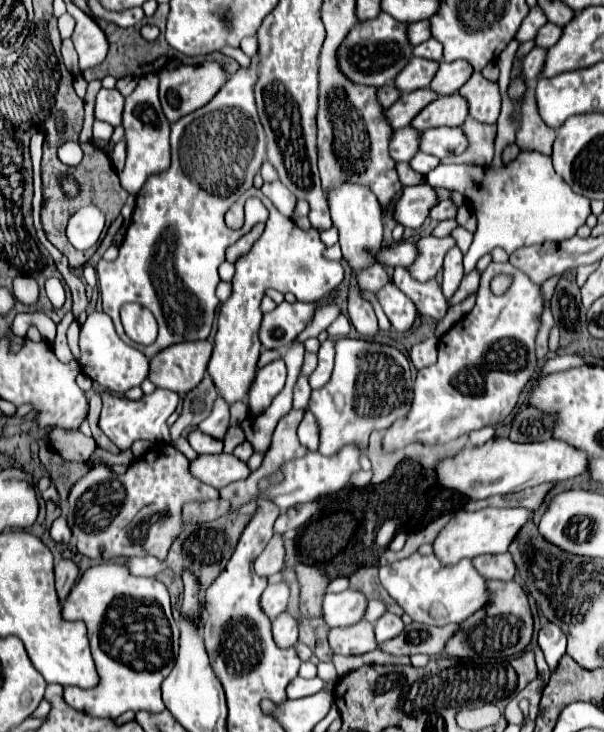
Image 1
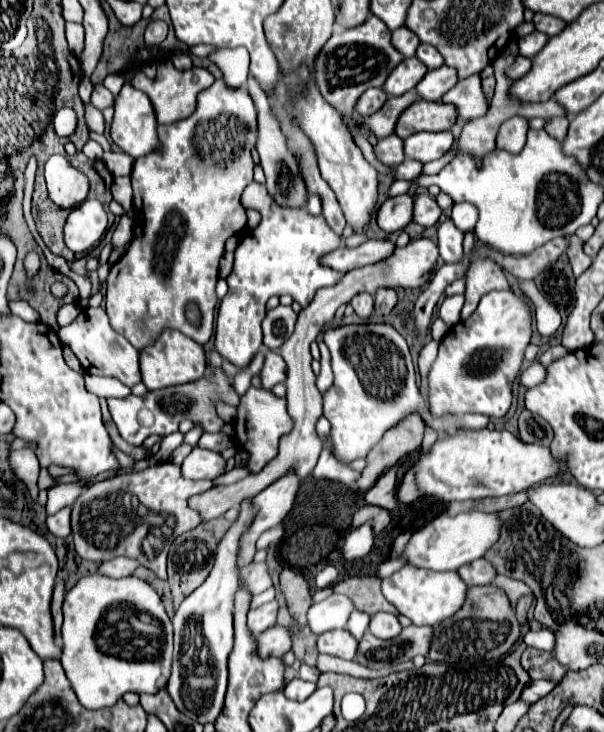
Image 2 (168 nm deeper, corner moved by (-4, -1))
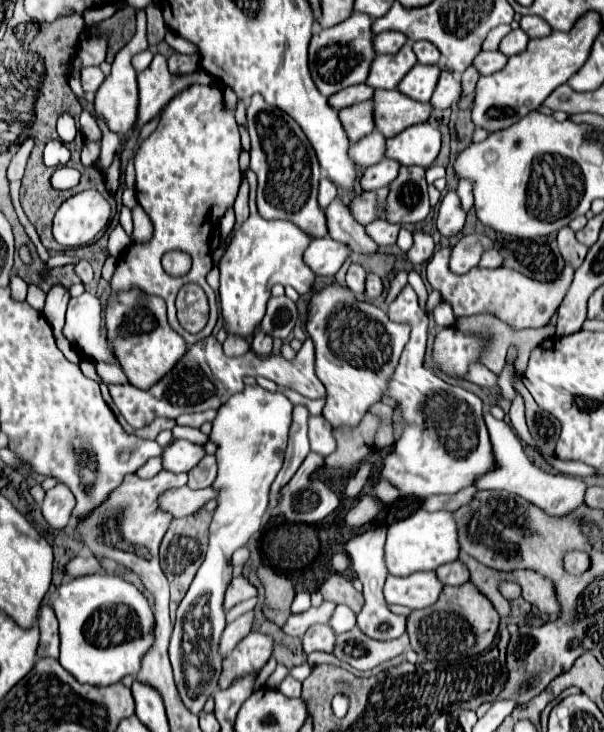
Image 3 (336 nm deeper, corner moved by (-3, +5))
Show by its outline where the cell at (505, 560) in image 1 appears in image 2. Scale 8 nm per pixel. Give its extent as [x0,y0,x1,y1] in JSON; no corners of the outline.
[456,558,496,586]

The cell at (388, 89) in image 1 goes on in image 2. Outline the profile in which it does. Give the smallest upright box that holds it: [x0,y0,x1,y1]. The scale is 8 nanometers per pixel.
[354,88,386,116]

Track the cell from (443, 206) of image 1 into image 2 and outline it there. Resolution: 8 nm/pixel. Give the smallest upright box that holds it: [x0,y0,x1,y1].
[412,194,442,226]

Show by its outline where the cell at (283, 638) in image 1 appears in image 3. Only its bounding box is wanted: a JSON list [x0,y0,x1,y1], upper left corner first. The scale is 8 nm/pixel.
[219,632,273,688]

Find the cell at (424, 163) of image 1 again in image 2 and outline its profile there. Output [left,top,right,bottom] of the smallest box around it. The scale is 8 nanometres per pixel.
[392,160,422,180]

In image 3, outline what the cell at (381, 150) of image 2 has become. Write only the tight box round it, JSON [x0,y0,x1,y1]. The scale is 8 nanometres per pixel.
[351,130,387,166]

